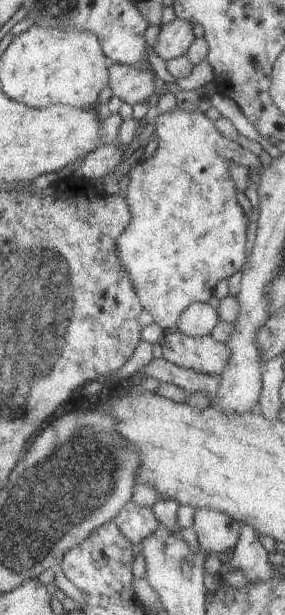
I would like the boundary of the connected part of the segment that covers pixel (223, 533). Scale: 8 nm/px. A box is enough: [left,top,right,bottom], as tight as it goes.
[193,509,240,557]

